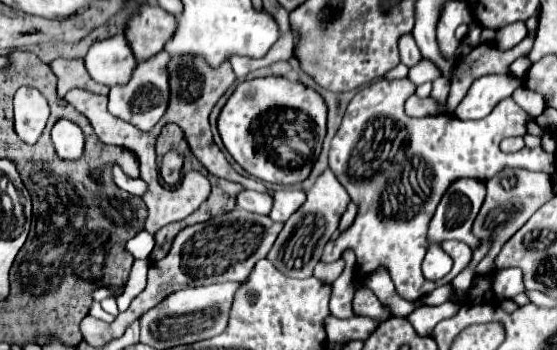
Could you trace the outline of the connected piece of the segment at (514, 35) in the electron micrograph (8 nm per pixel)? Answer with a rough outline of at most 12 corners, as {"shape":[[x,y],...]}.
{"shape":[[523,21],[505,25],[497,31],[499,49],[515,47],[527,35]]}

